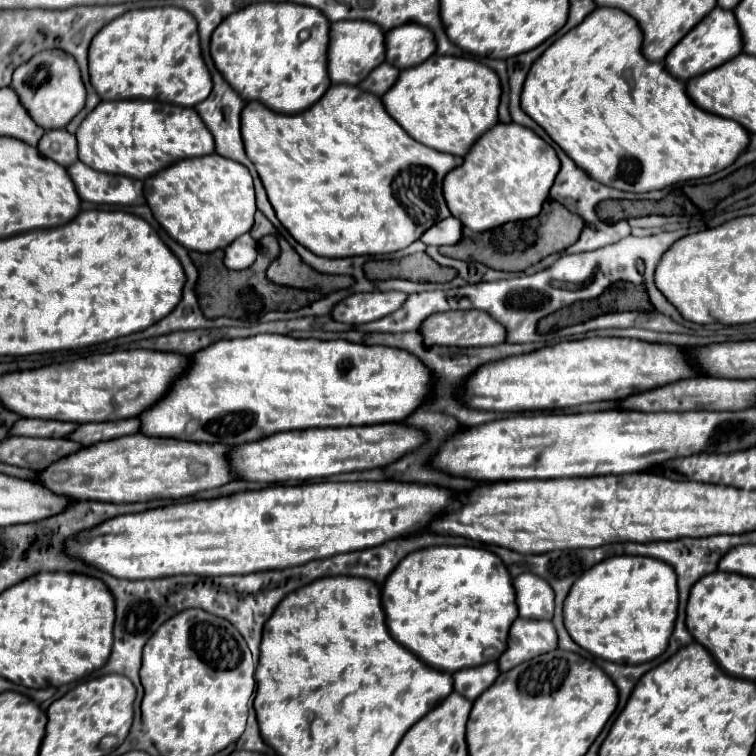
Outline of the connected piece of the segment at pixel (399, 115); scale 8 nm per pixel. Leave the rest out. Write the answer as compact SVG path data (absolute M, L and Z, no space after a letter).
M437 53L417 67L403 69L397 83L391 87L391 91L383 95L385 109L395 117L395 121L403 125L403 129L413 139L437 151L459 155L459 157L463 157L485 131L489 131L493 125L499 123L499 113L497 113L499 101L501 101L501 85L493 69L473 59L437 55Z

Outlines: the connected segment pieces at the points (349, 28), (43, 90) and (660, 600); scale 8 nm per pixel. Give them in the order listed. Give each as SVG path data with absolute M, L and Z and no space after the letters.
M343 21L331 25L329 43L329 77L331 83L359 85L379 63L385 61L385 33L375 23Z
M41 51L27 63L21 63L13 73L11 89L19 95L21 105L29 111L33 121L45 131L63 129L85 107L87 99L77 61L73 59L73 55L61 51Z
M619 555L585 571L571 587L565 605L565 627L575 643L595 657L637 665L659 657L677 619L679 593L675 571L659 559Z

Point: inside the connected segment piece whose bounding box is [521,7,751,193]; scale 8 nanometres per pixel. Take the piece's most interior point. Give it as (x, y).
(629, 123)

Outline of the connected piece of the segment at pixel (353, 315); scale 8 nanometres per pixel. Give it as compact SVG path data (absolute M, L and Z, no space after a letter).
M373 291L373 293L355 293L343 299L333 309L333 319L341 323L371 323L383 319L397 311L407 301L407 293L403 291Z

